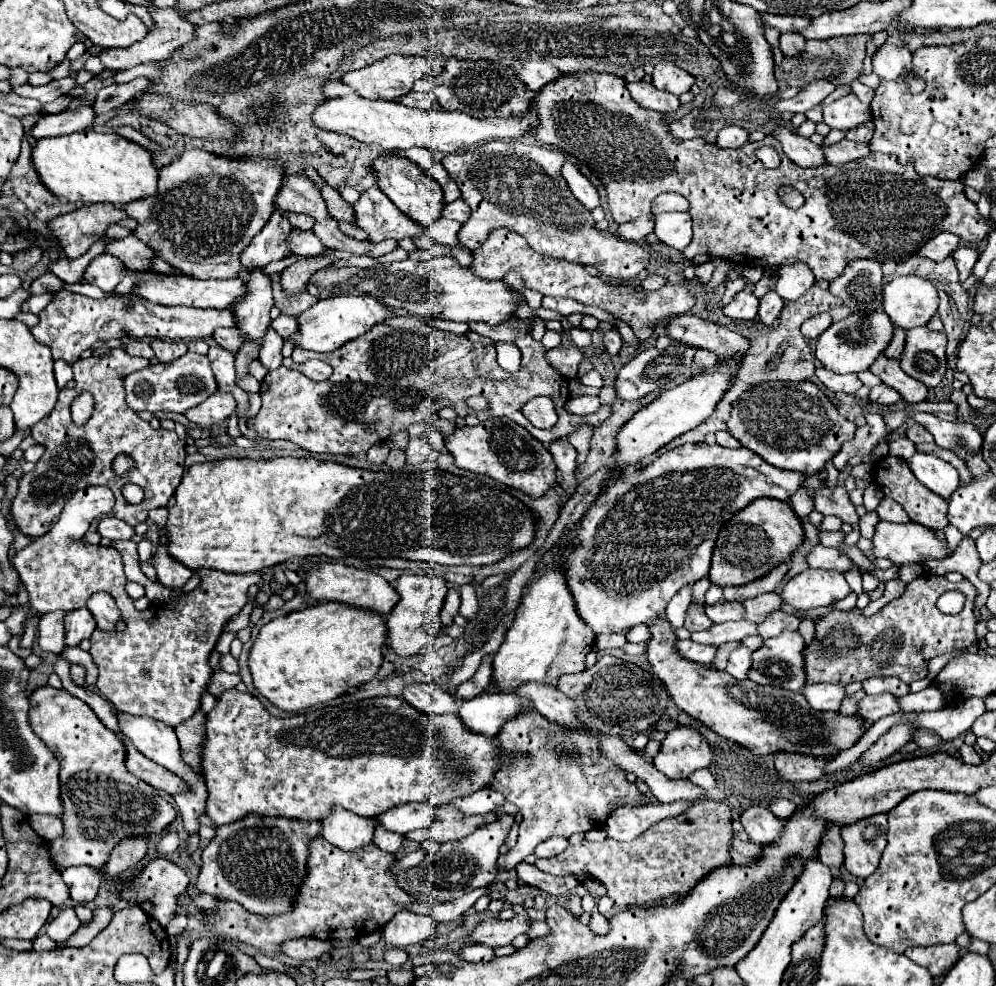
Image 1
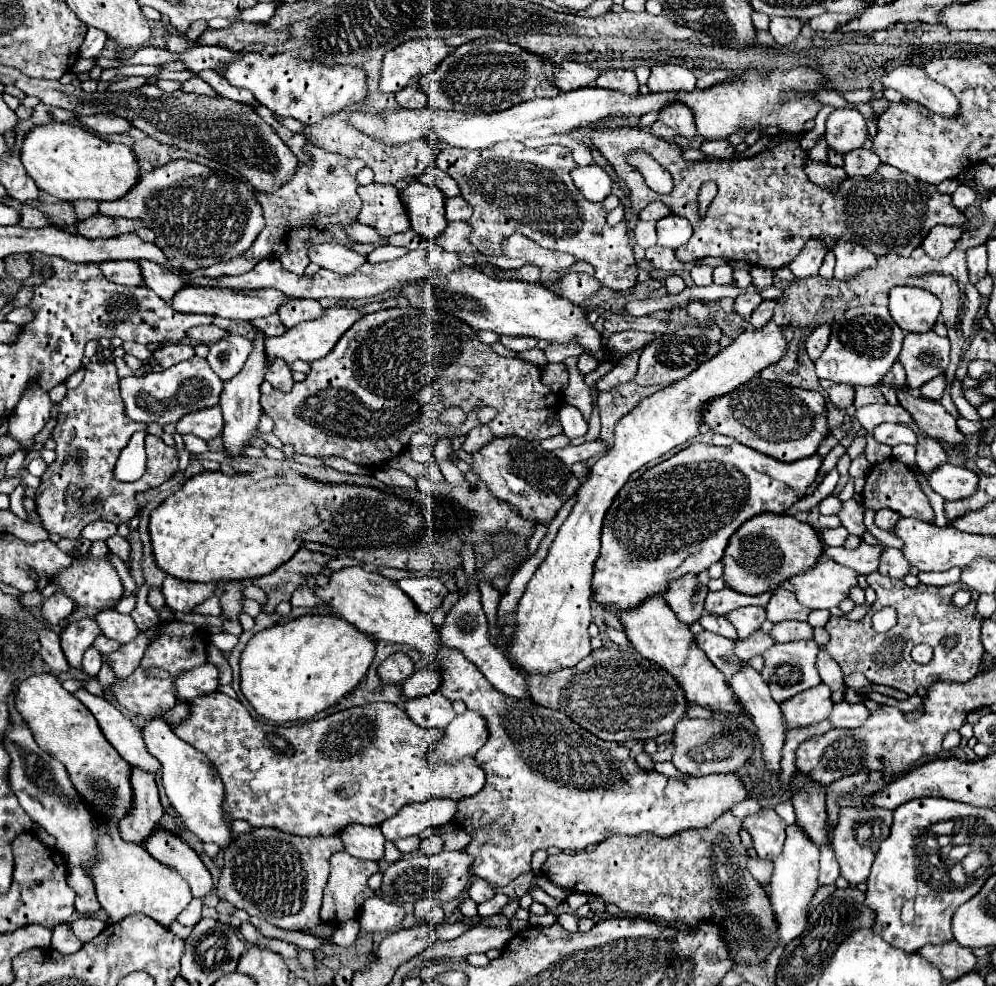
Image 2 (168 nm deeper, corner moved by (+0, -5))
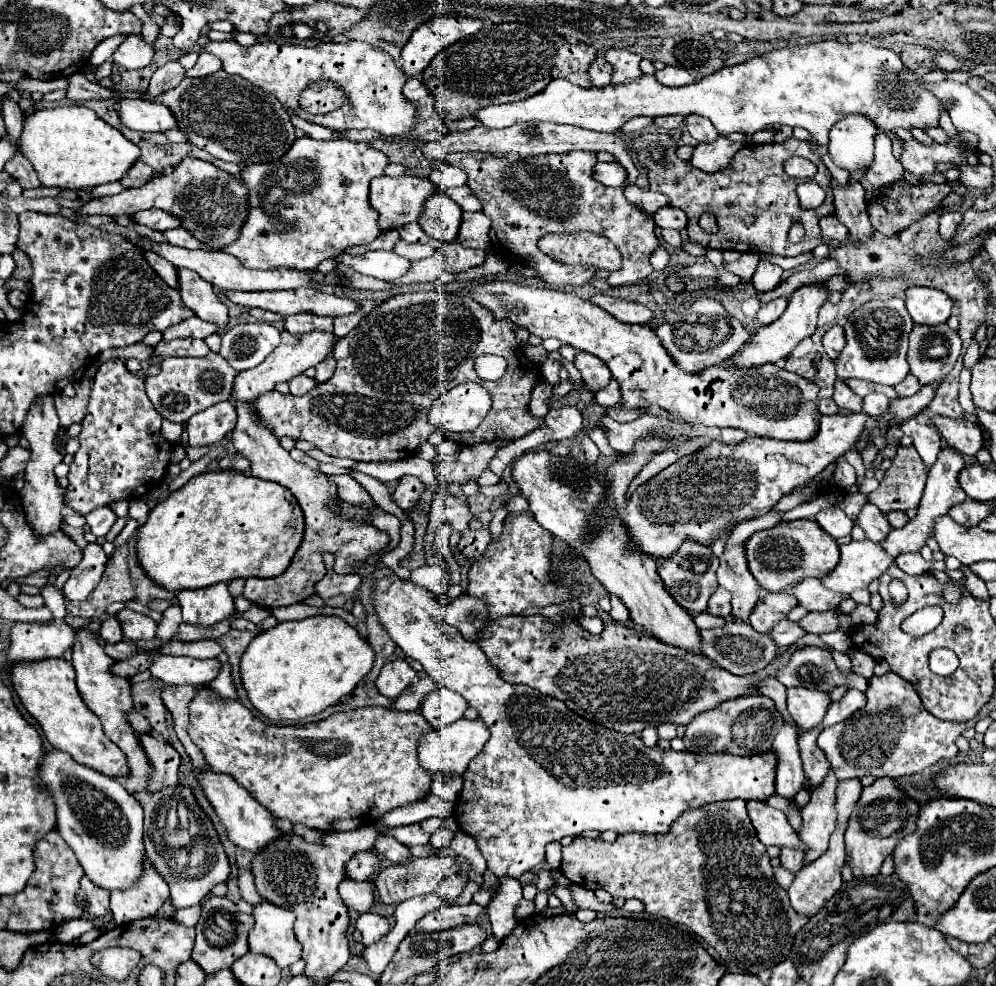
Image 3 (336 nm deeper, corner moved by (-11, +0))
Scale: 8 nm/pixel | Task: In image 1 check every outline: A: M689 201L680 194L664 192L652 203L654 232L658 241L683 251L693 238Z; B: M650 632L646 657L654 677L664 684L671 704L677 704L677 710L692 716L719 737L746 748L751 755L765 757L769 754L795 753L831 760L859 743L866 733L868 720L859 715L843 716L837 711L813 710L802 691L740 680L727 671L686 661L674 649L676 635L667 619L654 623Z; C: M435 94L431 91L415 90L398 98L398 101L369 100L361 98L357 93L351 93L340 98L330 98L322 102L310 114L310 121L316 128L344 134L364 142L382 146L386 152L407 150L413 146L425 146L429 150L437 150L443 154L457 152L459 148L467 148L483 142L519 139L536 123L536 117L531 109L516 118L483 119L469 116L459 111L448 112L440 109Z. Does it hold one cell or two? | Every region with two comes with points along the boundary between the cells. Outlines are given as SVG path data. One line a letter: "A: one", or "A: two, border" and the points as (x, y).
A: two, border (687, 213), (683, 211), (662, 211), (654, 215)
B: one
C: two, border (397, 101), (409, 107), (419, 109), (438, 108)

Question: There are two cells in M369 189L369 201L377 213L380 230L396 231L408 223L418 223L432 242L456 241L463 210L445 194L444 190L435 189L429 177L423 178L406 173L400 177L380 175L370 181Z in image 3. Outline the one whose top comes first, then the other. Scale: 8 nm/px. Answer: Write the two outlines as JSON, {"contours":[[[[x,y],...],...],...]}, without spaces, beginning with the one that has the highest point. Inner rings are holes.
{"contours":[[[[406,173],[400,177],[377,176],[370,181],[369,189],[369,201],[372,209],[377,213],[378,227],[382,231],[396,231],[408,223],[417,223],[423,212],[426,199],[435,191],[429,177],[423,178]]],[[[435,189],[426,199],[417,223],[430,236],[432,242],[448,243],[456,241],[462,216],[463,210],[445,194],[445,191]]]]}

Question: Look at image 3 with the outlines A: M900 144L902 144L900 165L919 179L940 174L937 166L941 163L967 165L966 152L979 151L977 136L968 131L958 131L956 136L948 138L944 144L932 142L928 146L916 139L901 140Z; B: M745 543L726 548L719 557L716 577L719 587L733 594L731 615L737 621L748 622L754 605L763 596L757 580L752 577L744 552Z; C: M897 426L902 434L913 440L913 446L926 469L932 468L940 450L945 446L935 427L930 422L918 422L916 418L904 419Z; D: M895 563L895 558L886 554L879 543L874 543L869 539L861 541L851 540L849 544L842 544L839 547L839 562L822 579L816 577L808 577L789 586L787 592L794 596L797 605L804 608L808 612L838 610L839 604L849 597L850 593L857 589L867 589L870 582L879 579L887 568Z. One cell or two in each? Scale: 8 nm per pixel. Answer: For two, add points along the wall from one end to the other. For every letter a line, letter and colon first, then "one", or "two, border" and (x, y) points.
A: one
B: one
C: one
D: two, border (821, 579), (821, 583), (826, 588), (848, 595)

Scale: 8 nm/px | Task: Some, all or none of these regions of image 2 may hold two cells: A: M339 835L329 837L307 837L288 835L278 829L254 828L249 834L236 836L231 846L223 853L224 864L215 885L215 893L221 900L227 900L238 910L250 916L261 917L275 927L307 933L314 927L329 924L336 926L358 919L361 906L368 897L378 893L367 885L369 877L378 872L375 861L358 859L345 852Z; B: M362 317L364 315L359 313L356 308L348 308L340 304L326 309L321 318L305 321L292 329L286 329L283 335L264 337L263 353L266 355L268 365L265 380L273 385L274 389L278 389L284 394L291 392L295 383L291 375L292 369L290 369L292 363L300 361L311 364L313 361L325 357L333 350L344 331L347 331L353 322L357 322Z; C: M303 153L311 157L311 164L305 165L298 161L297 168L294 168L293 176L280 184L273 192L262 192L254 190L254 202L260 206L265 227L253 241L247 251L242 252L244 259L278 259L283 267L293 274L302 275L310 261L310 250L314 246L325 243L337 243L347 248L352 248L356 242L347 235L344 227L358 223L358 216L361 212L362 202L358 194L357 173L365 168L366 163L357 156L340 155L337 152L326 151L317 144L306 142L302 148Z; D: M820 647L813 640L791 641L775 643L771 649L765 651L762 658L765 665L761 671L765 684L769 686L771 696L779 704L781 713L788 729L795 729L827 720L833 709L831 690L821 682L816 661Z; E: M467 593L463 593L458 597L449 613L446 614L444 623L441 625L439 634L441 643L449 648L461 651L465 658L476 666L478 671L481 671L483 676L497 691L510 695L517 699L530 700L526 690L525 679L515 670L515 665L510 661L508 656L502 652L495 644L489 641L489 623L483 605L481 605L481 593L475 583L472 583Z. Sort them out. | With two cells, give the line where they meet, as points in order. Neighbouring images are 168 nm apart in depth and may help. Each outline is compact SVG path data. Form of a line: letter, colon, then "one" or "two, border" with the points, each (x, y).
A: two, border (343, 850), (329, 858), (329, 873), (319, 910), (324, 922)
B: two, border (290, 365), (277, 358), (268, 366)
C: one
D: two, border (822, 682), (797, 692), (778, 703)
E: one

